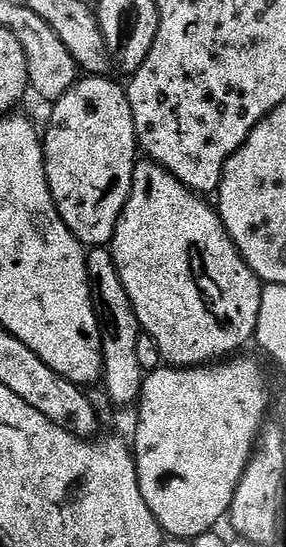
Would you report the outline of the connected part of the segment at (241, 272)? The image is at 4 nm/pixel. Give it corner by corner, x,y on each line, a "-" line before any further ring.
150,160
136,161
135,171
133,172
133,188
129,192
129,200
117,220
115,235
109,247
117,272
121,276
121,284
125,284
125,292
133,304
133,312
137,312
140,331
155,341
159,349
160,359
171,368
205,366
238,355
242,351
239,349
247,341
250,343
254,339
255,329
257,328
257,312
261,312
261,296
263,295
264,283
252,272
249,264
239,254
239,250
229,236
225,224
219,219
218,209
212,203
210,206
207,202
210,201
206,197
196,194
194,190
190,190
188,186
181,184
181,180
177,180
177,176
173,176
165,168
161,168
161,164

